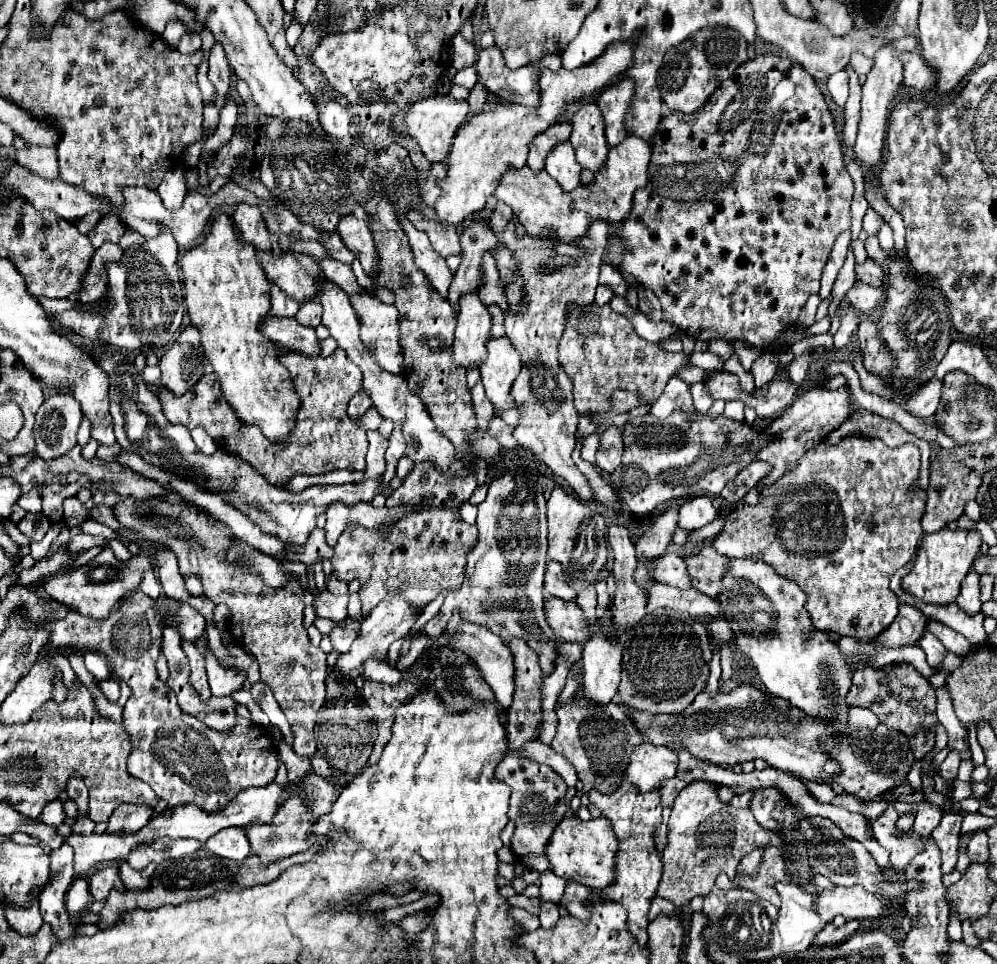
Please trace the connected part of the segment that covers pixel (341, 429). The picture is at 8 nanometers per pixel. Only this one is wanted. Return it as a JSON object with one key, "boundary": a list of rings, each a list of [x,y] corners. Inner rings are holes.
{"boundary":[[[341,348],[329,358],[305,358],[301,354],[287,352],[279,360],[291,372],[295,390],[301,398],[301,410],[293,428],[293,436],[281,444],[273,446],[267,442],[267,438],[253,438],[253,434],[245,432],[245,424],[239,424],[225,398],[221,396],[221,386],[217,384],[215,374],[205,374],[193,386],[193,390],[183,394],[183,398],[177,398],[167,388],[161,388],[159,398],[163,404],[163,412],[171,424],[183,424],[189,430],[193,430],[195,426],[203,426],[205,432],[215,440],[219,450],[247,460],[263,478],[267,478],[269,484],[275,486],[285,484],[295,474],[327,474],[339,468],[365,470],[365,454],[369,446],[367,434],[347,416],[349,400],[361,390],[361,372],[357,370],[357,366]]]}

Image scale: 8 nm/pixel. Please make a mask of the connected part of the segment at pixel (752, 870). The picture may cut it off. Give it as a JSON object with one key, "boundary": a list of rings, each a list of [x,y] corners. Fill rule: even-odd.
{"boundary":[[[756,848],[753,852],[743,857],[739,866],[737,867],[737,874],[749,874],[750,876],[756,876],[758,867],[763,858],[763,849]]]}

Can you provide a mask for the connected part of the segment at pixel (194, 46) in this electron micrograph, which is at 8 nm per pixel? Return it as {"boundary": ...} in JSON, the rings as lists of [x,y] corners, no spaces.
{"boundary":[[[183,34],[181,42],[177,46],[177,50],[181,54],[195,54],[199,48],[201,48],[201,38],[195,36],[195,34]]]}

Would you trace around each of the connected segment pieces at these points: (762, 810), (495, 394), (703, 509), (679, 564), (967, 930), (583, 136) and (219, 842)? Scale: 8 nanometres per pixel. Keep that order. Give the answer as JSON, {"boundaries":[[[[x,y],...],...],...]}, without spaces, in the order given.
{"boundaries":[[[[763,788],[763,790],[755,790],[753,798],[751,798],[751,812],[755,816],[755,820],[767,828],[767,830],[777,830],[777,822],[771,818],[771,810],[777,806],[781,794],[777,788]]],[[[491,338],[487,342],[487,360],[481,364],[481,380],[487,392],[487,398],[495,410],[515,408],[511,396],[511,386],[521,370],[521,360],[509,338]]],[[[697,496],[697,498],[687,498],[681,508],[679,508],[679,518],[677,518],[677,526],[681,530],[693,532],[697,528],[707,526],[709,522],[713,522],[717,518],[717,510],[713,508],[711,498],[707,496]]],[[[667,552],[663,558],[657,558],[653,562],[655,570],[655,580],[661,584],[669,584],[669,586],[677,586],[681,590],[689,590],[693,588],[689,572],[687,572],[687,564],[683,562],[683,558],[679,558],[673,552]]],[[[964,920],[961,926],[963,932],[963,942],[970,947],[978,946],[981,939],[973,931],[969,920]]],[[[595,104],[581,106],[571,118],[571,126],[573,126],[573,132],[569,142],[575,148],[577,162],[591,172],[601,170],[605,166],[609,148],[605,142],[603,118],[599,108]]],[[[243,828],[221,830],[221,834],[215,834],[213,838],[209,838],[209,842],[205,846],[211,854],[215,854],[219,858],[237,860],[237,862],[243,862],[251,852],[249,840],[245,838]]]]}

